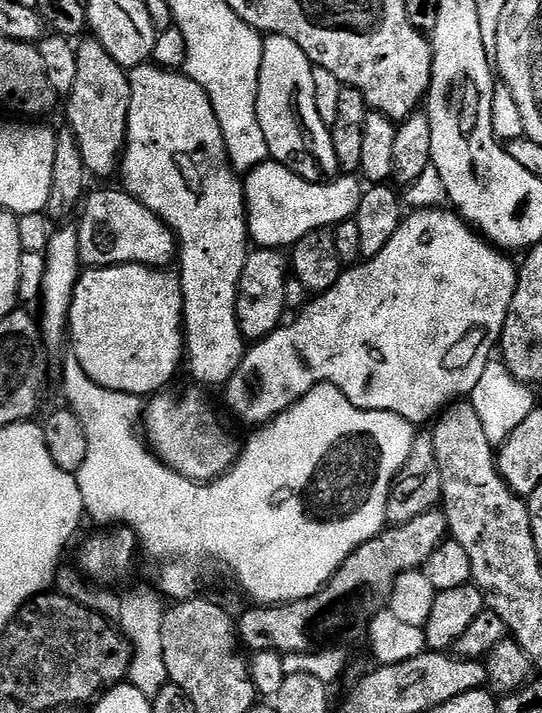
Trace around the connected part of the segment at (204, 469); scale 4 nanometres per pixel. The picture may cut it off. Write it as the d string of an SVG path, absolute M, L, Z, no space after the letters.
M192 386L181 396L171 396L168 390L153 395L143 409L142 432L148 448L169 470L182 474L187 480L211 482L236 463L242 448L239 443L236 445L211 402L199 391L203 392Z

